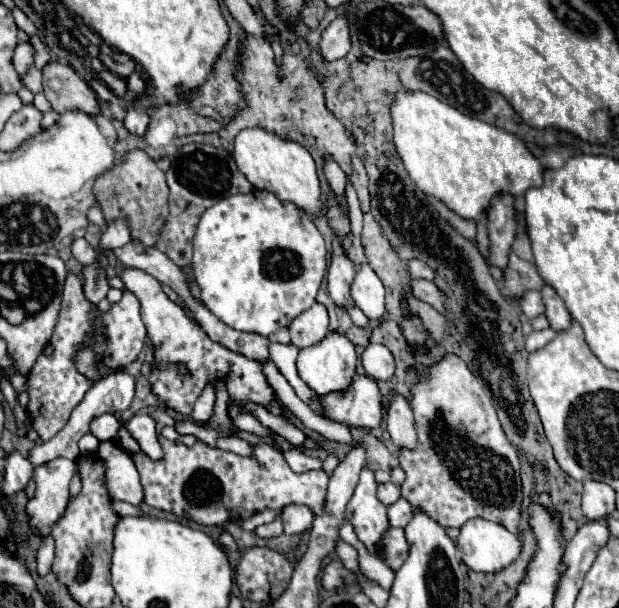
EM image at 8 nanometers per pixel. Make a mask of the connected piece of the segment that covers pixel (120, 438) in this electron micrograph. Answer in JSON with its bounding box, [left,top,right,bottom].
[115,428,141,454]

